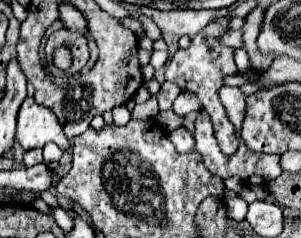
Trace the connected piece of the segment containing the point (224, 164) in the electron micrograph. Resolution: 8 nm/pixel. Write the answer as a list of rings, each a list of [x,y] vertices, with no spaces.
[[[204,110],[198,114],[198,118],[196,118],[196,134],[194,134],[194,138],[196,138],[196,152],[200,152],[200,156],[202,156],[202,162],[206,164],[206,168],[212,172],[212,174],[216,174],[216,176],[220,176],[220,178],[228,178],[228,176],[240,176],[246,184],[260,184],[260,182],[268,182],[268,180],[272,180],[272,178],[276,178],[276,176],[280,176],[280,164],[278,164],[278,156],[274,156],[274,154],[264,154],[264,152],[252,152],[252,150],[248,150],[246,146],[244,146],[244,142],[240,140],[240,146],[238,146],[238,150],[236,150],[236,154],[232,154],[232,156],[226,156],[222,150],[220,150],[220,146],[218,146],[218,140],[216,140],[216,136],[214,136],[214,126],[212,126],[212,122],[210,122],[210,118],[208,118],[208,114],[204,114]]]

